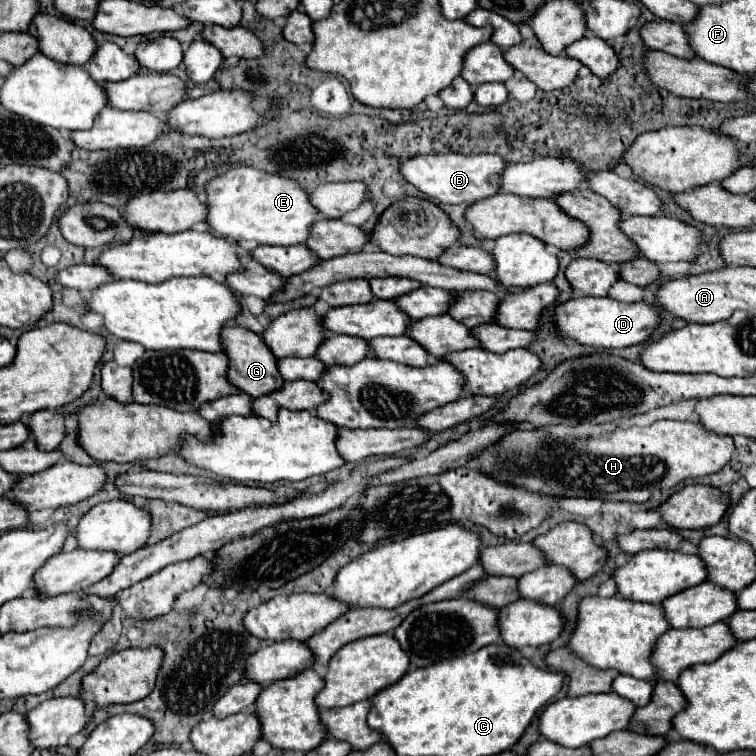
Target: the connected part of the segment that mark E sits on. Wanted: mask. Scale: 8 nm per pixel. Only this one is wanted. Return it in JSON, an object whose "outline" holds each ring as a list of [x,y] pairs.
{"outline":[[[234,167],[212,179],[206,185],[206,203],[208,223],[216,235],[234,241],[258,241],[262,245],[306,243],[312,223],[320,217],[316,207],[310,203],[310,193],[300,187],[300,183],[256,167]]]}

